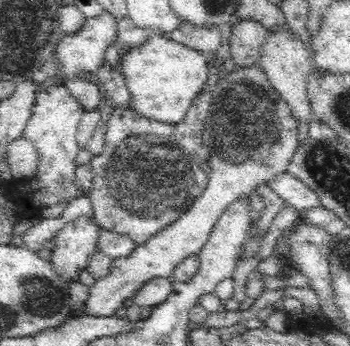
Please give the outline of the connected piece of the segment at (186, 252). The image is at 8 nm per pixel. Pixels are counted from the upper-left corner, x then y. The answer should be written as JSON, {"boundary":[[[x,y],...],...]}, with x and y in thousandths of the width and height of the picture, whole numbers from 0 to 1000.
{"boundary":[[[671,188],[669,199],[660,199],[637,228],[623,228],[620,243],[614,246],[614,257],[609,257],[609,269],[600,269],[603,283],[609,280],[609,292],[603,292],[603,309],[597,321],[597,332],[586,350],[583,373],[577,382],[577,402],[583,410],[583,422],[589,422],[597,434],[600,454],[586,474],[586,483],[594,491],[594,529],[591,538],[580,543],[580,552],[549,581],[549,590],[534,601],[531,613],[511,618],[511,627],[483,645],[483,650],[466,653],[466,662],[457,662],[449,673],[440,673],[431,685],[423,685],[420,697],[403,702],[403,708],[391,711],[389,720],[369,737],[369,743],[346,743],[323,754],[311,789],[300,792],[291,803],[280,809],[257,812],[254,818],[254,855],[249,858],[249,870],[237,876],[237,887],[231,893],[220,893],[220,899],[203,899],[194,922],[231,922],[231,916],[311,916],[323,910],[329,899],[334,899],[337,887],[349,887],[349,870],[357,864],[369,864],[391,847],[420,812],[431,812],[446,801],[471,801],[483,806],[491,803],[491,789],[500,772],[523,754],[523,749],[534,743],[554,743],[569,731],[574,714],[591,702],[597,671],[603,659],[614,650],[614,642],[626,633],[626,624],[643,610],[649,592],[654,592],[663,581],[671,581],[680,569],[689,566],[711,566],[720,558],[729,558],[729,546],[760,532],[763,523],[774,523],[774,517],[786,517],[786,506],[797,506],[797,500],[820,497],[826,471],[831,468],[831,457],[837,445],[851,431],[854,419],[854,361],[851,347],[840,338],[837,321],[831,318],[829,303],[817,286],[806,280],[780,249],[774,249],[774,231],[763,231],[763,214],[757,214],[757,202],[746,197],[743,188],[717,191],[709,197],[691,197],[689,191]]]}

